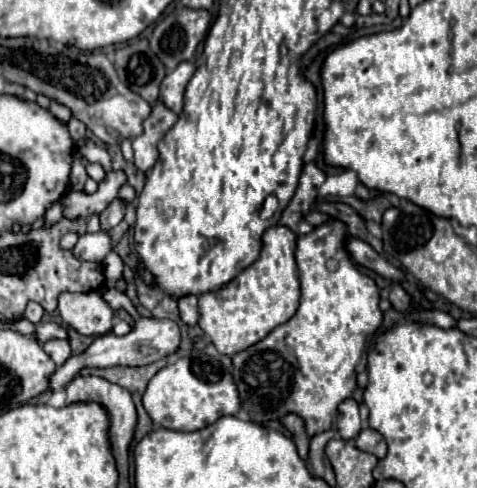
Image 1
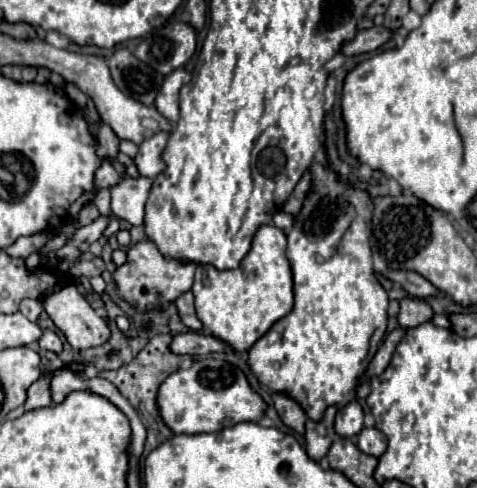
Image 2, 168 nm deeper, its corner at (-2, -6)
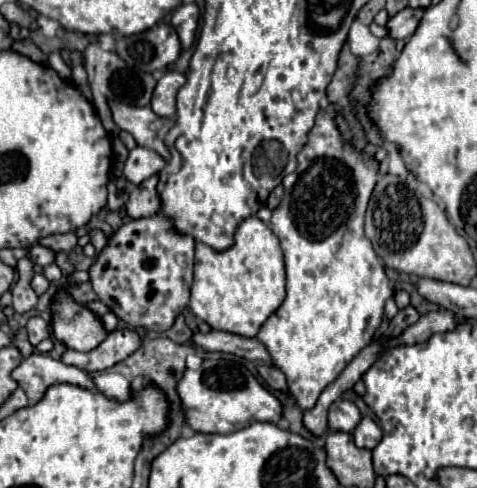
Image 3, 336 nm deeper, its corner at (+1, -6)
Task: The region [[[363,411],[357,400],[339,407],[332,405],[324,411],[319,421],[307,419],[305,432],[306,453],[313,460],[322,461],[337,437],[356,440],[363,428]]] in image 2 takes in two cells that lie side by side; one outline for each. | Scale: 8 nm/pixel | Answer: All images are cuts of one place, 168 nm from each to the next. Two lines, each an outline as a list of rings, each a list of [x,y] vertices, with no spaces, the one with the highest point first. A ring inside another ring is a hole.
[[[357,400],[339,407],[335,414],[334,429],[337,437],[356,440],[363,428],[363,411]]]
[[[332,405],[324,411],[321,420],[307,419],[306,421],[305,432],[302,433],[306,439],[304,447],[308,456],[313,458],[313,460],[324,460],[332,442],[337,439],[334,429],[337,410],[339,410],[339,405]]]

